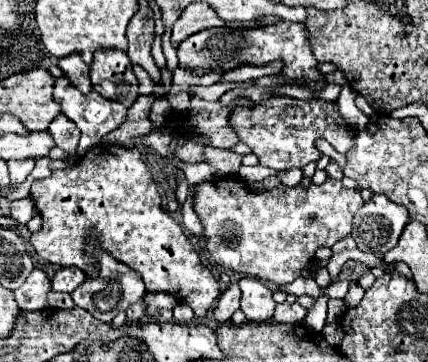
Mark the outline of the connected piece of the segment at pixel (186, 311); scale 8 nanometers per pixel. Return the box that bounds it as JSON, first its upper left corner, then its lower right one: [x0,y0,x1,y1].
[174,305,194,325]

